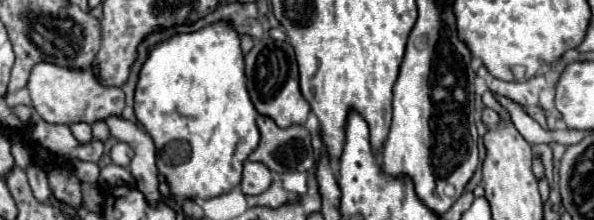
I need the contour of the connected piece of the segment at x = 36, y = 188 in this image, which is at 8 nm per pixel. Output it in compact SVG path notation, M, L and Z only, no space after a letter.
M31 166L27 168L27 178L29 178L29 184L31 184L31 190L35 194L35 198L39 202L47 202L49 196L51 196L51 190L47 186L47 178L45 178L45 172L39 168L39 166Z

